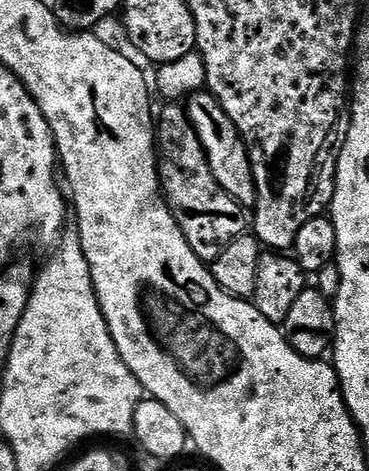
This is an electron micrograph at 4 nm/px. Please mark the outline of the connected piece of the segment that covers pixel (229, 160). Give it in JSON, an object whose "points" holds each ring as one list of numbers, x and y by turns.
{"points":[[204,89,188,95,186,110,198,133,198,141,202,141,202,149,210,161,210,169,214,173,218,185,222,185,222,189,226,189,226,193,230,193,230,197,234,197,234,201,238,201,241,207,255,208,256,182,252,176,248,147,242,141,234,121,230,121,230,117,226,117,222,105]]}

